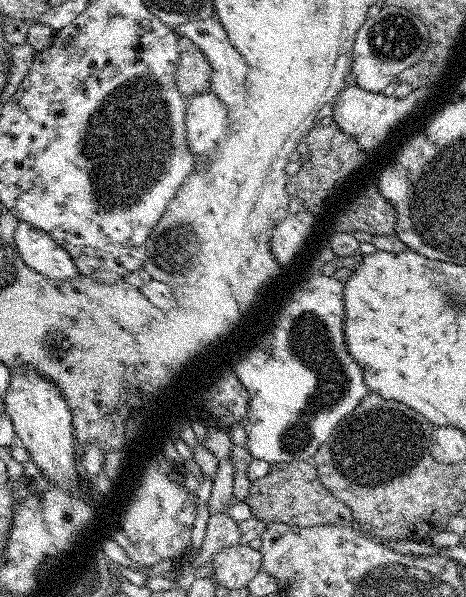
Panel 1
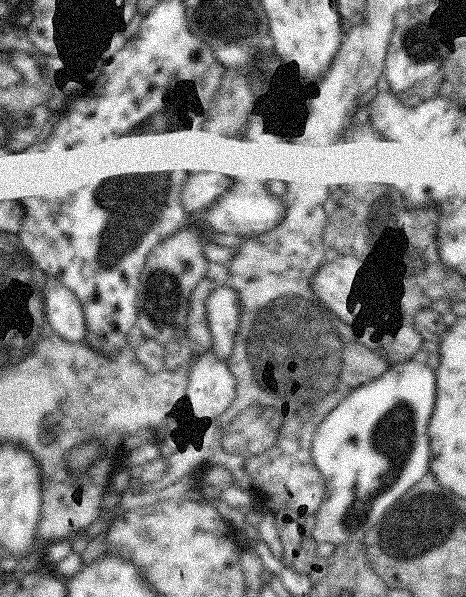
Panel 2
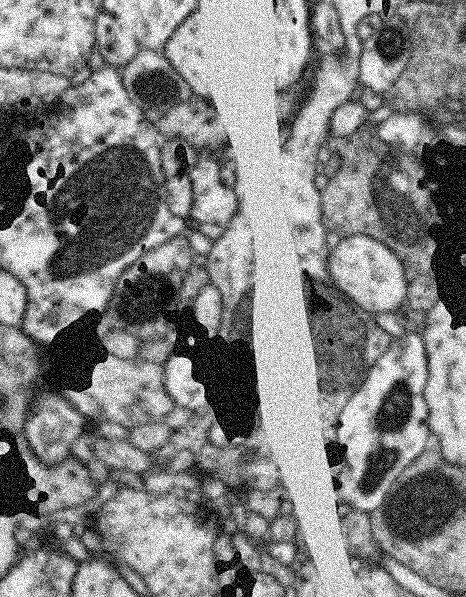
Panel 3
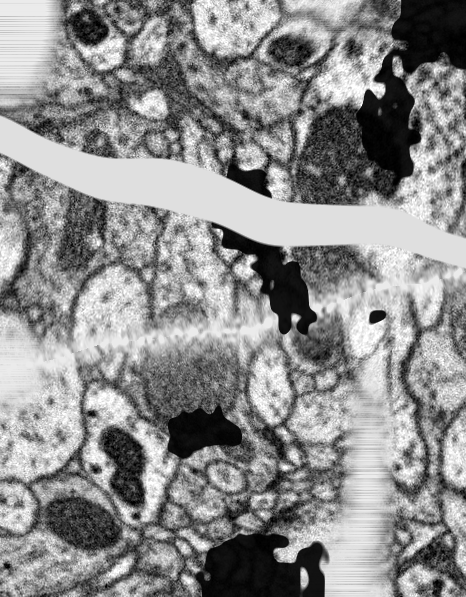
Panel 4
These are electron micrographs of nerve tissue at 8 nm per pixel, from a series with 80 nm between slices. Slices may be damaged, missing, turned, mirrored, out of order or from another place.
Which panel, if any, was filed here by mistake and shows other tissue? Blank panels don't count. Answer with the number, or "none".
none

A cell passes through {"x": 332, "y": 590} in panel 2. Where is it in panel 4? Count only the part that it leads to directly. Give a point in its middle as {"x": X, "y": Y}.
{"x": 153, "y": 557}

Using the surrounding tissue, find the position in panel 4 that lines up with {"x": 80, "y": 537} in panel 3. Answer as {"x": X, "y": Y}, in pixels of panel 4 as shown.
{"x": 392, "y": 541}

